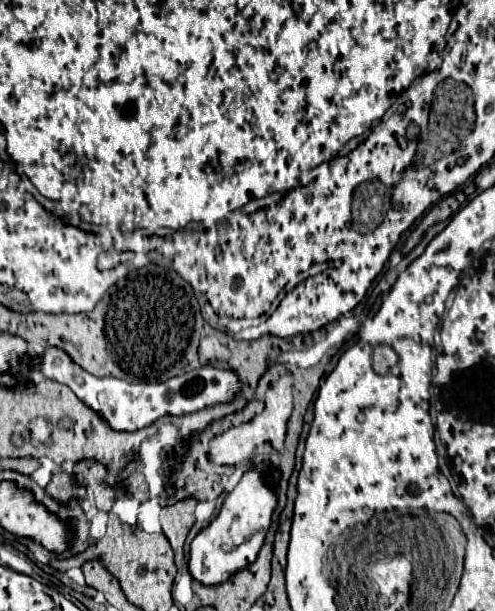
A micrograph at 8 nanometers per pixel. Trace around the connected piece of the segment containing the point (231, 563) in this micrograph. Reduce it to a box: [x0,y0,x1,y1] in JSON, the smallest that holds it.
[190,458,276,584]

